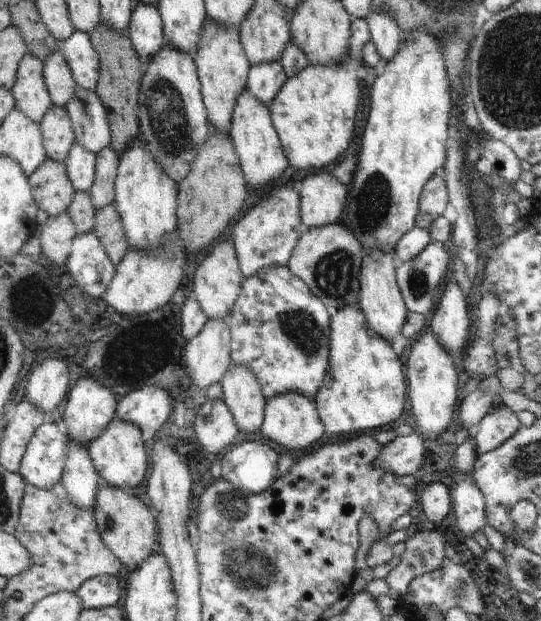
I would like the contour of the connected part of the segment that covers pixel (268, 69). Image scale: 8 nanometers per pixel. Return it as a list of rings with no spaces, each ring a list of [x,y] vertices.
[[[278,62],[259,63],[251,66],[248,89],[269,106],[288,79],[285,67]]]

